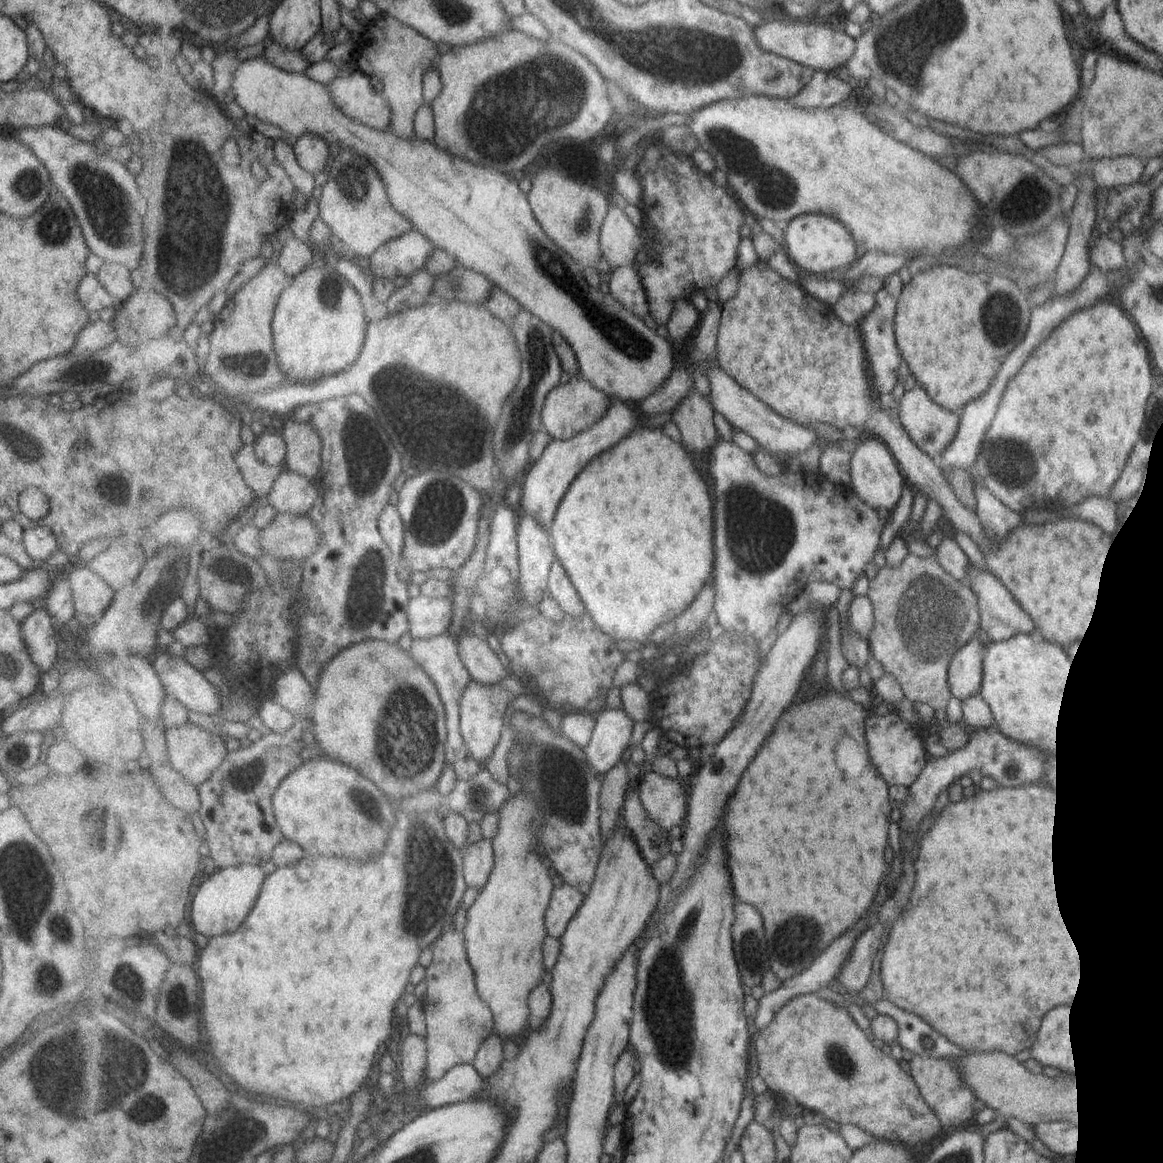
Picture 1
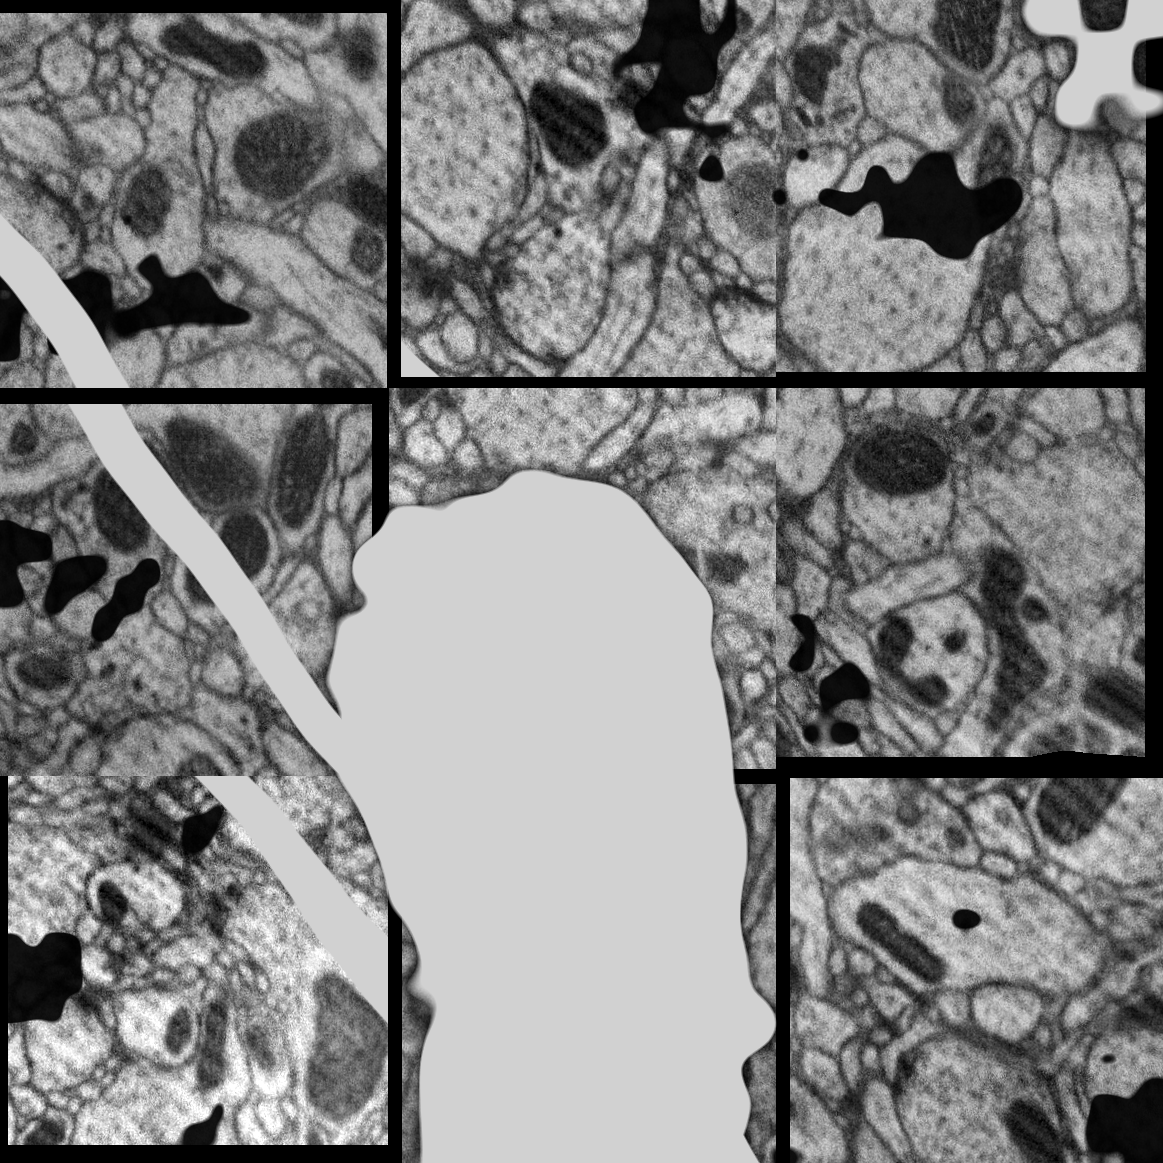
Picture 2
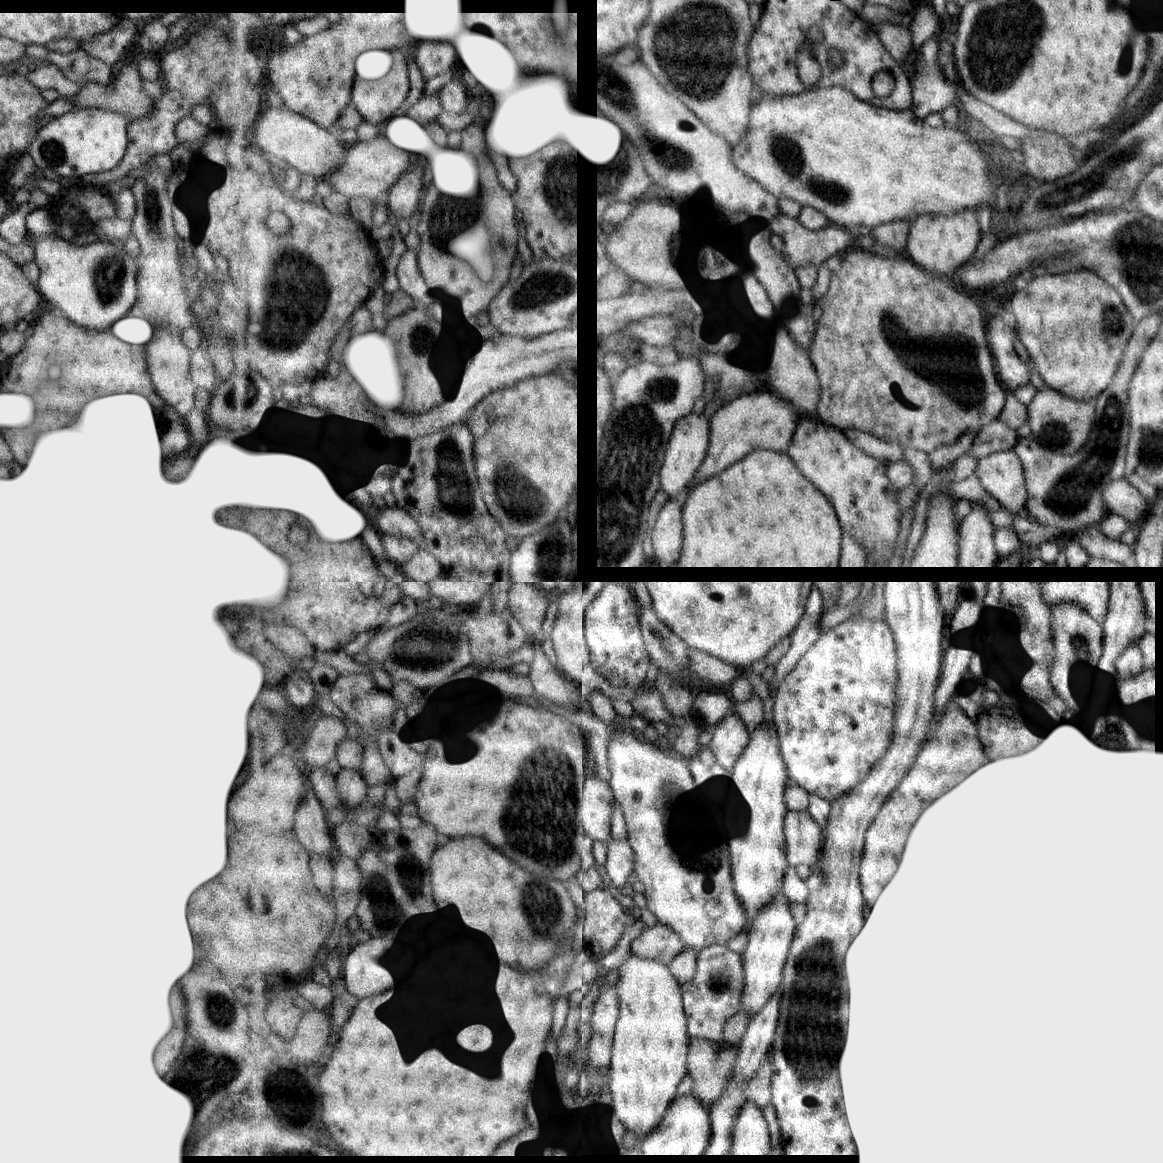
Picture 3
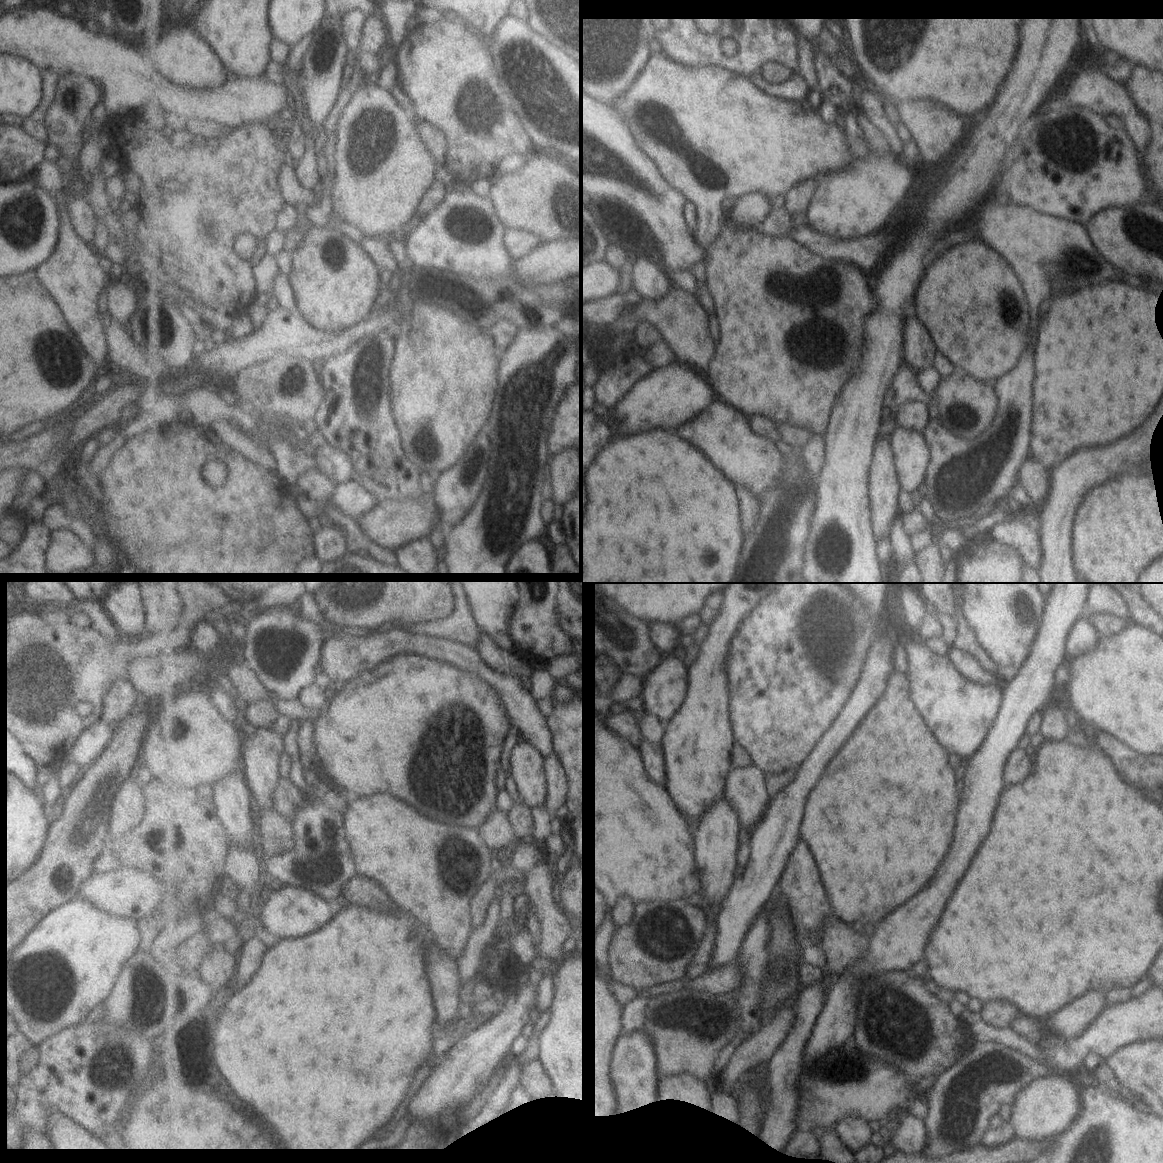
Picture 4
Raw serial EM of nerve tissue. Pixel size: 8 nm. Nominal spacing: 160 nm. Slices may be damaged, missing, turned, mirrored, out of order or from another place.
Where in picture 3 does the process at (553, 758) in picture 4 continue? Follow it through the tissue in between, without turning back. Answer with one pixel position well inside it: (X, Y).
(620, 864)

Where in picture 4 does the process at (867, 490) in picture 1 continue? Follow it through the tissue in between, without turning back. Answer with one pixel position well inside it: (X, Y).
(913, 452)

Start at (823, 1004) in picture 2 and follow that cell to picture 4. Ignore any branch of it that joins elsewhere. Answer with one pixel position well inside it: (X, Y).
(751, 210)

